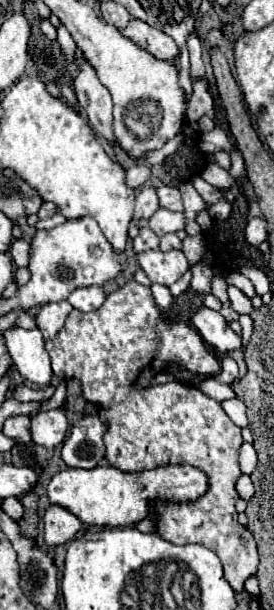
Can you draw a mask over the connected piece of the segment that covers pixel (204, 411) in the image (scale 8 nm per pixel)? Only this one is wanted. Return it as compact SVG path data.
M127 282L123 288L117 290L119 294L109 294L105 304L93 312L83 314L79 310L73 310L63 326L63 330L49 342L45 342L45 350L53 356L51 366L59 378L77 378L81 382L81 396L97 406L99 418L105 420L107 432L103 436L105 448L107 448L107 460L111 466L133 472L133 470L147 470L163 464L191 464L201 468L209 476L211 488L205 496L201 496L195 502L189 504L169 504L169 502L155 502L153 514L159 518L157 532L173 542L173 544L203 544L209 550L213 550L225 570L225 580L231 584L235 592L243 590L243 582L257 572L257 546L251 536L251 532L237 522L235 502L239 500L235 492L235 482L241 476L239 464L237 464L237 450L243 442L241 428L235 426L219 402L205 396L193 386L187 384L163 384L161 390L153 390L153 378L157 372L161 372L167 364L179 364L191 372L199 374L217 374L221 370L217 354L205 346L203 338L185 322L171 322L163 316L157 304L151 298L151 290L137 282Z

